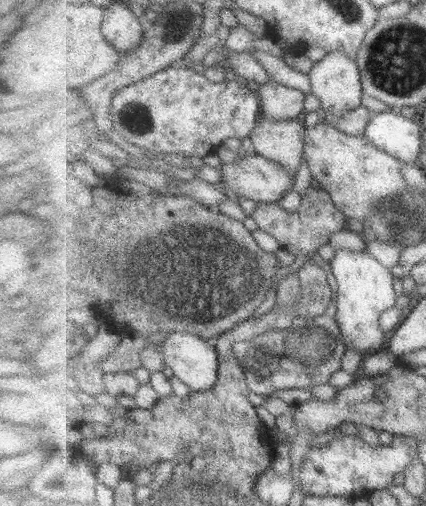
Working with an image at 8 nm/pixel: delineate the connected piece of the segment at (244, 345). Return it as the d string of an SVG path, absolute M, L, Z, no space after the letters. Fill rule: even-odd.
M335 295L335 301L327 315L318 318L299 317L299 319L290 327L284 330L273 330L235 344L235 353L242 360L243 367L246 368L248 383L253 393L268 396L281 390L289 389L309 389L309 386L330 383L333 373L343 369L343 357L347 353L347 342L343 339L343 334L338 322L338 301Z

